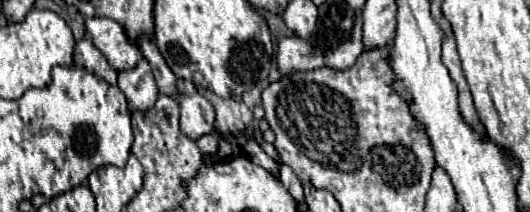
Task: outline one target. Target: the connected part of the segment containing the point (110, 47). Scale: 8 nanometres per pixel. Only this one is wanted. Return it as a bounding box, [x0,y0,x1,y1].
[85,18,141,70]

